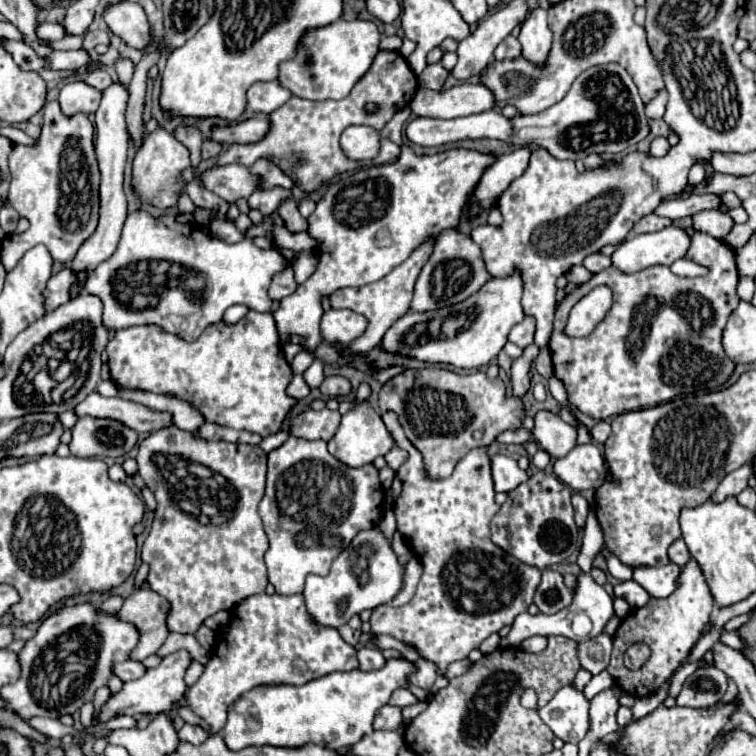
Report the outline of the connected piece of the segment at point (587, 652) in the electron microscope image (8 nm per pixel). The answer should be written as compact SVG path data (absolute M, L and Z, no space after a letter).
M603 632L597 638L579 642L579 662L585 670L589 670L591 674L599 674L601 670L605 670L609 666L609 658L611 658L611 648L613 648L613 638Z

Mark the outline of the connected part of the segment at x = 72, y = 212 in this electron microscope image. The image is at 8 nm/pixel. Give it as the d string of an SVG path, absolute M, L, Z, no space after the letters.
M47 102L43 106L43 130L37 138L35 146L17 146L9 156L11 168L11 188L9 188L9 202L21 214L21 218L29 220L29 228L23 234L9 234L1 242L1 262L7 272L11 272L21 256L37 244L45 244L55 262L69 264L79 246L95 232L97 218L99 218L99 168L95 158L95 144L93 144L95 128L85 114L75 114L71 118L63 116L59 102Z

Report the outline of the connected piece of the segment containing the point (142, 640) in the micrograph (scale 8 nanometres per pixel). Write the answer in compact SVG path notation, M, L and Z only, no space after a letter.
M147 582L123 602L117 618L131 622L139 630L139 642L129 654L131 660L143 662L147 656L155 654L163 646L165 638L169 636L165 624L167 610L167 600L155 594Z

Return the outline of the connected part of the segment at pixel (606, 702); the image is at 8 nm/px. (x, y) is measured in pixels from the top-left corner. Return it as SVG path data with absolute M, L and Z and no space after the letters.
M611 686L607 690L599 692L591 700L591 728L589 728L589 734L585 736L585 744L583 742L579 744L581 750L583 750L583 746L589 748L597 740L603 740L609 734L619 730L615 714L619 708L619 696L621 694L623 694L623 690L619 686Z

